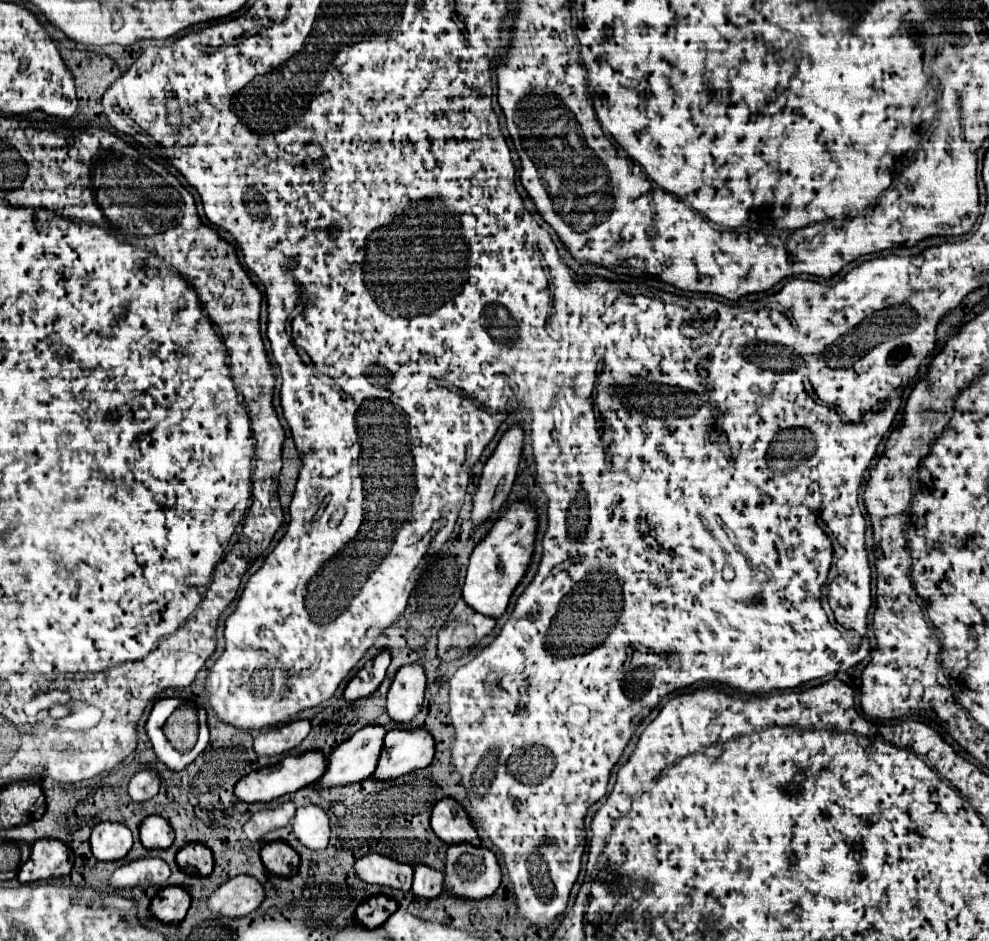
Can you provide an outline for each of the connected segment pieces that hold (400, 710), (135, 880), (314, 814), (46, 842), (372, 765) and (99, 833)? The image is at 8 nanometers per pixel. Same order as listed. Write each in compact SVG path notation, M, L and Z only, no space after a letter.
M406 664L402 666L388 690L388 714L398 722L412 720L424 700L426 690L426 674L422 670L422 664Z
M136 858L114 870L110 882L114 888L158 884L164 886L170 878L170 868L162 858Z
M302 806L296 810L294 816L294 834L298 836L298 840L310 848L310 850L324 850L328 846L328 838L330 838L330 822L328 822L328 814L314 806Z
M42 838L34 842L32 854L28 862L20 868L18 880L20 882L36 882L52 876L66 876L72 870L74 854L56 838Z
M378 724L358 730L328 756L326 774L314 786L346 786L370 778L376 770L378 754L382 752L384 736L386 728Z
M100 822L92 830L90 846L92 854L102 862L120 860L132 848L132 832L120 822Z

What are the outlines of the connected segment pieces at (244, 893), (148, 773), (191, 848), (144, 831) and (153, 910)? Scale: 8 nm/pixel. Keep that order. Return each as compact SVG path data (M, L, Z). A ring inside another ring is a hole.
M238 874L224 882L208 900L208 908L222 916L244 916L264 900L264 886L248 874Z
M144 768L142 772L138 772L130 780L130 786L128 786L128 794L136 802L144 802L144 800L154 798L158 794L158 790L160 790L160 776L156 770L150 770L150 768Z
M200 842L186 844L182 852L176 854L176 862L184 872L194 872L200 876L208 876L214 866L212 850L208 846L202 846Z
M148 816L142 820L140 840L146 848L168 848L174 842L174 830L162 816Z
M164 886L150 904L150 914L154 914L162 922L182 922L190 908L190 894L180 886Z

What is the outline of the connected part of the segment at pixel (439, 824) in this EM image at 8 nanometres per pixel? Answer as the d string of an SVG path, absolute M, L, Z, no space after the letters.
M454 798L440 800L432 810L432 828L440 840L446 844L470 842L472 846L480 846L480 836L460 802Z

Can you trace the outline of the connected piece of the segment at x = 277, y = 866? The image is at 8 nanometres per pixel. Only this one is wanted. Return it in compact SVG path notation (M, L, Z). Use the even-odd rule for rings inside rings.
M286 842L262 844L260 856L264 866L276 876L294 876L298 872L298 852Z

